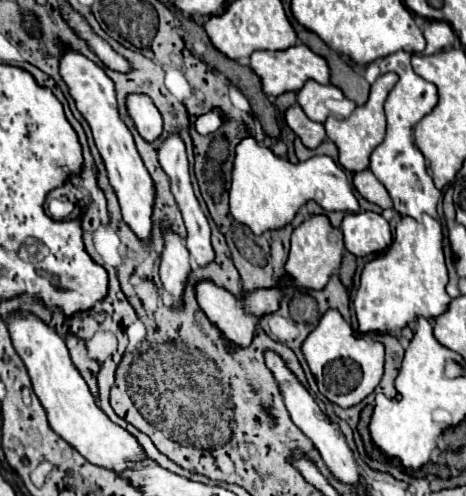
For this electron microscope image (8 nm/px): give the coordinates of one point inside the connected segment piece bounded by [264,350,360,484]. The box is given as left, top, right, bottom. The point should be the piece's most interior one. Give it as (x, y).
(327, 437)

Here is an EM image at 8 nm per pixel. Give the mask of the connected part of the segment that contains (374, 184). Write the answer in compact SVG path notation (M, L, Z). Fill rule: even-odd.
M370 170L354 174L354 186L360 192L360 196L364 196L368 202L378 204L380 208L392 208L392 200L386 188L378 182L378 178Z

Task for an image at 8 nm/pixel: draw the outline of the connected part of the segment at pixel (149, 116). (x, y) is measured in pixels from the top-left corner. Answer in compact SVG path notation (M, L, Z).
M146 94L128 96L128 114L144 140L150 142L162 134L162 116Z

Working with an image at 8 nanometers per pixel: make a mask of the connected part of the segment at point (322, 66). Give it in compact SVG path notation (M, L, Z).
M298 44L282 52L266 52L258 50L250 56L252 60L252 70L260 76L262 80L262 90L266 96L280 96L284 92L298 92L306 80L316 80L318 84L328 84L330 82L330 70L328 64L322 56L314 54L308 46Z

